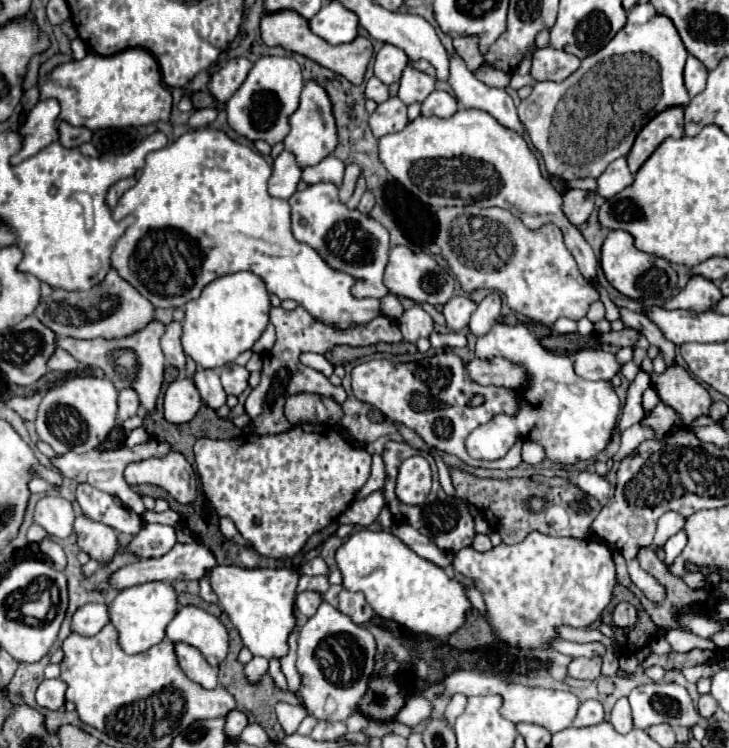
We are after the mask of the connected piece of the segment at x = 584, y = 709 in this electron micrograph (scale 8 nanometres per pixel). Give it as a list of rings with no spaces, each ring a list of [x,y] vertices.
[[[594,699],[582,701],[576,713],[576,719],[574,719],[574,727],[588,727],[600,721],[604,721],[604,707]]]

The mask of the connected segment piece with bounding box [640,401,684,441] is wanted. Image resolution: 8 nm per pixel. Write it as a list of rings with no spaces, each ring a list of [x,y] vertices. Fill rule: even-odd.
[[[662,401],[654,409],[644,411],[644,417],[640,419],[640,423],[654,431],[656,441],[664,441],[684,427],[680,415],[672,407],[664,405]]]

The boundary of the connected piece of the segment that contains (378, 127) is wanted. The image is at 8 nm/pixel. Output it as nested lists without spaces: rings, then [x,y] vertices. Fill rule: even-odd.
[[[390,97],[388,101],[380,103],[376,111],[370,115],[370,129],[376,137],[400,131],[406,123],[408,123],[406,103],[402,103],[398,97]]]

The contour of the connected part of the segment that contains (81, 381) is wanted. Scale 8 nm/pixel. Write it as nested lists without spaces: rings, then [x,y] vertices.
[[[92,375],[66,379],[62,385],[48,389],[48,393],[42,397],[36,417],[36,433],[56,453],[92,451],[106,439],[110,429],[116,425],[116,415],[118,415],[116,399],[118,399],[118,389],[108,379]]]

